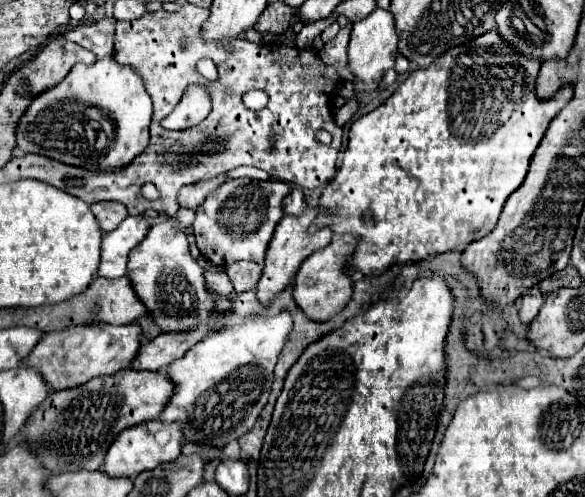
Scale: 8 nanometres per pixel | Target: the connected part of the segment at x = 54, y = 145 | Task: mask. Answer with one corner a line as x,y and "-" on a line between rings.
112,56
96,60
92,66
76,64
70,74
48,92
32,100
24,118
18,126
18,146
28,154
48,156
52,160
82,166
94,172
112,172
122,166
128,166
136,156
140,156
148,146
148,126
152,120
152,100
144,90
140,76
118,64

